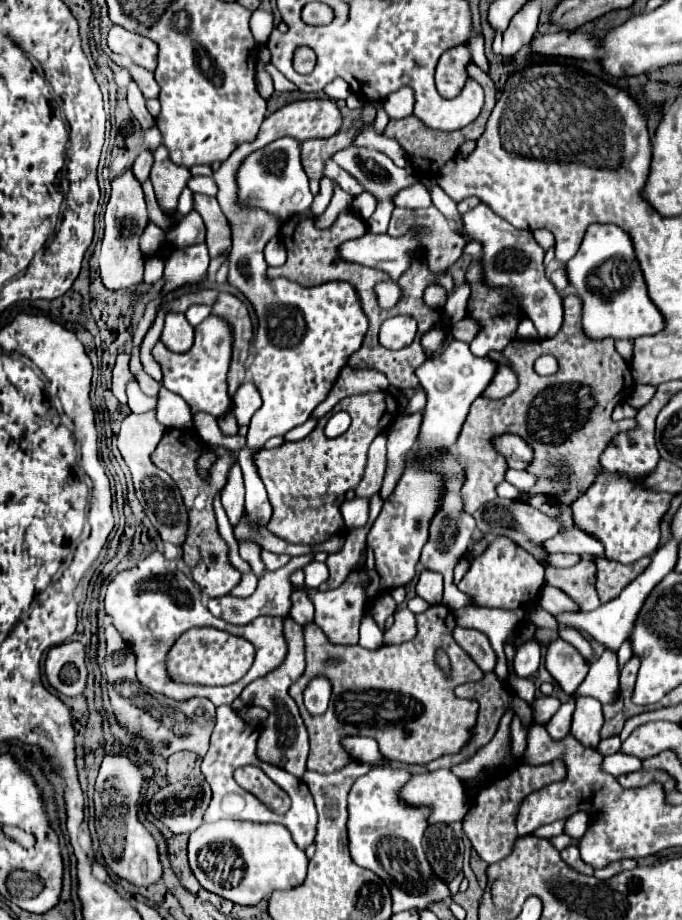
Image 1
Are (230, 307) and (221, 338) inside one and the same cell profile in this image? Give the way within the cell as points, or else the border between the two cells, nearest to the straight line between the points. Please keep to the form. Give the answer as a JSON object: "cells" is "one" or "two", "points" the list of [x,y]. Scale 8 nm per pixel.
{"cells":"two","points":[[211,314],[223,317],[223,320],[226,320],[227,324],[231,325],[231,332],[233,332],[233,353],[227,374],[227,392],[232,399]]}

